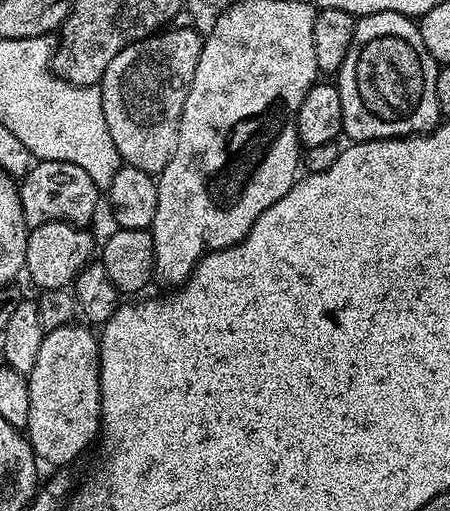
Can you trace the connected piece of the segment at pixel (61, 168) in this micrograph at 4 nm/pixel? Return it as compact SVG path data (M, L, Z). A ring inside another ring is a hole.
M36 160L24 173L18 184L22 214L29 229L40 224L49 224L51 220L62 220L66 224L88 226L96 207L100 204L101 189L82 170L82 166L74 166L74 162L58 162L57 160Z

